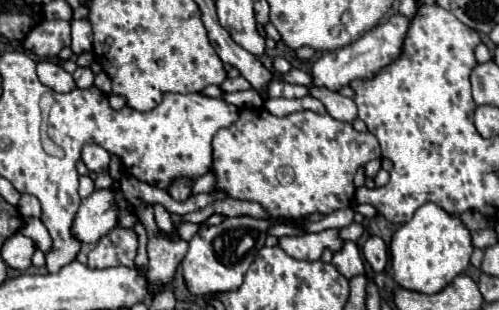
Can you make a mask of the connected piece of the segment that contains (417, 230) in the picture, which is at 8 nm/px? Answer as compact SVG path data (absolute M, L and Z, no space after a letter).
M437 204L421 206L413 220L401 224L391 238L391 268L393 280L405 288L421 294L441 292L455 276L459 276L469 266L469 256L473 252L471 234L463 222L455 216L449 216Z

